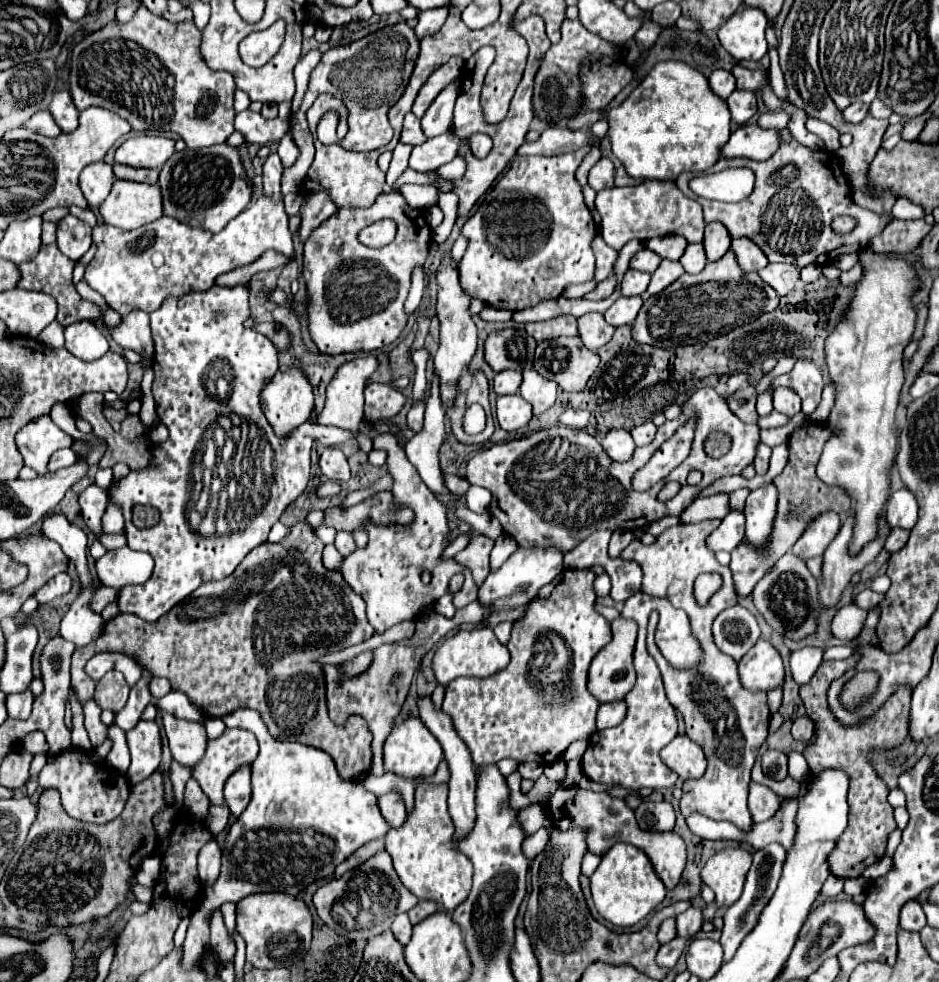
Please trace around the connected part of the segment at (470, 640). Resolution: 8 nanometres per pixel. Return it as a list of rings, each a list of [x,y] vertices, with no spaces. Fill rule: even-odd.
[[[472,629],[472,631],[458,631],[456,635],[448,637],[434,653],[432,659],[432,669],[434,677],[440,685],[446,685],[452,679],[458,677],[478,677],[478,679],[488,679],[496,675],[498,671],[506,669],[510,663],[510,653],[506,645],[502,645],[492,629]]]

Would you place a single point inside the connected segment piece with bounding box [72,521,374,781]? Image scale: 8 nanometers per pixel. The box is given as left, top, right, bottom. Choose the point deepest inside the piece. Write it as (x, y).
(254, 639)

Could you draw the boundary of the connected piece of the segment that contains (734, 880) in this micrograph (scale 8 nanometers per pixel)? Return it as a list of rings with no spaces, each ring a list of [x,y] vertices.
[[[722,849],[702,869],[702,883],[714,891],[718,907],[730,907],[742,895],[752,855],[746,849]]]

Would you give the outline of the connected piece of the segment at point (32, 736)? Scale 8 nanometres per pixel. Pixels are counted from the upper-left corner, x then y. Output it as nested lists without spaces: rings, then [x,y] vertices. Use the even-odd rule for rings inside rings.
[[[28,733],[28,735],[22,739],[22,747],[24,747],[24,749],[30,749],[34,755],[47,754],[49,750],[42,733]]]

